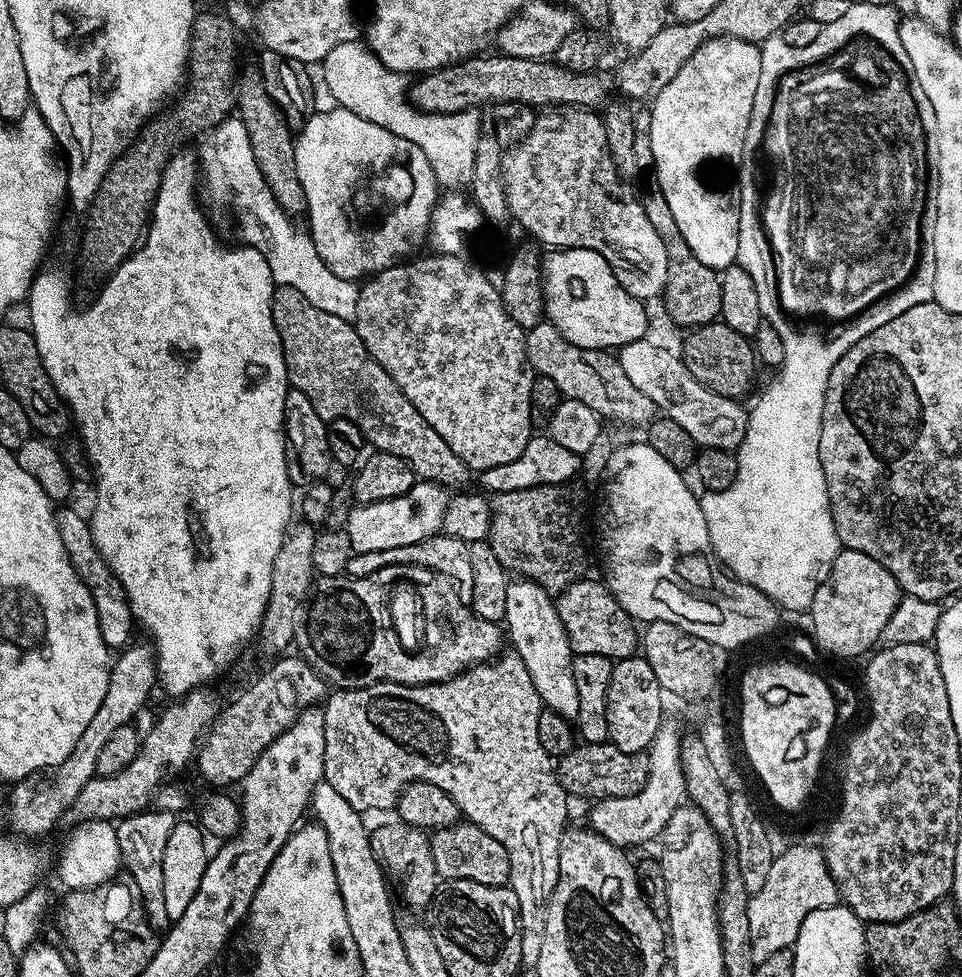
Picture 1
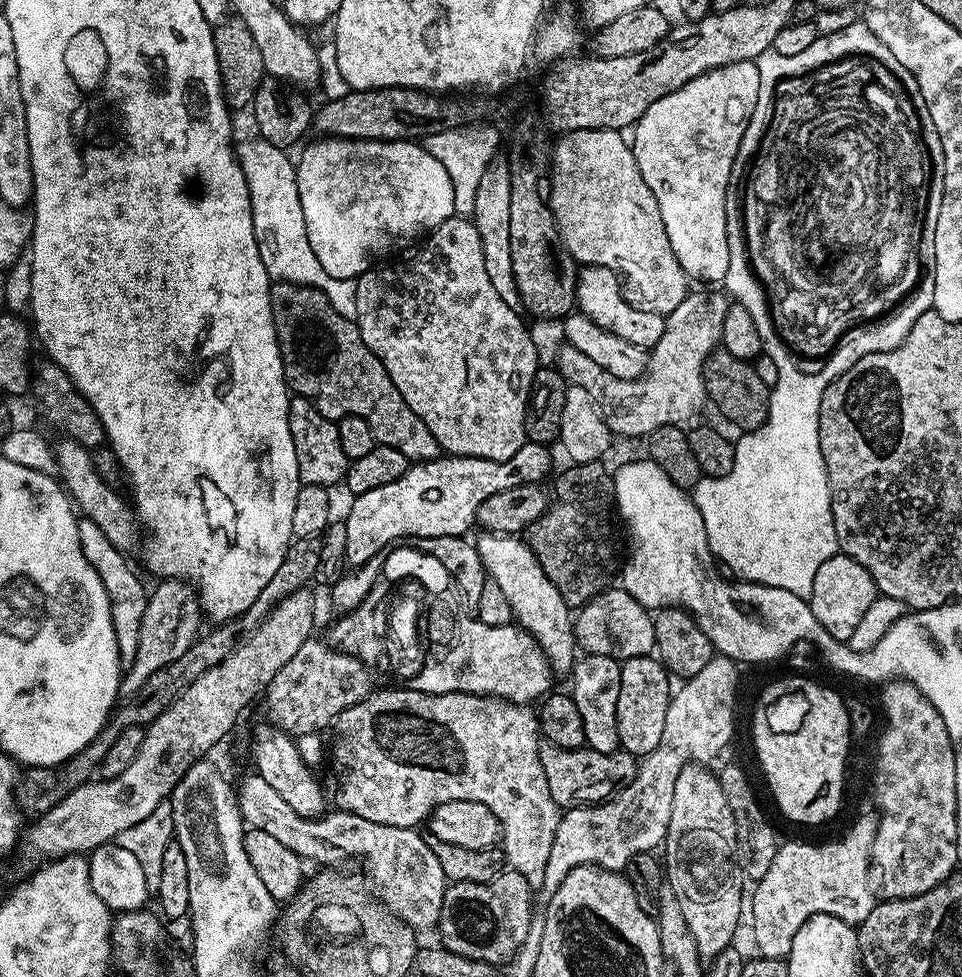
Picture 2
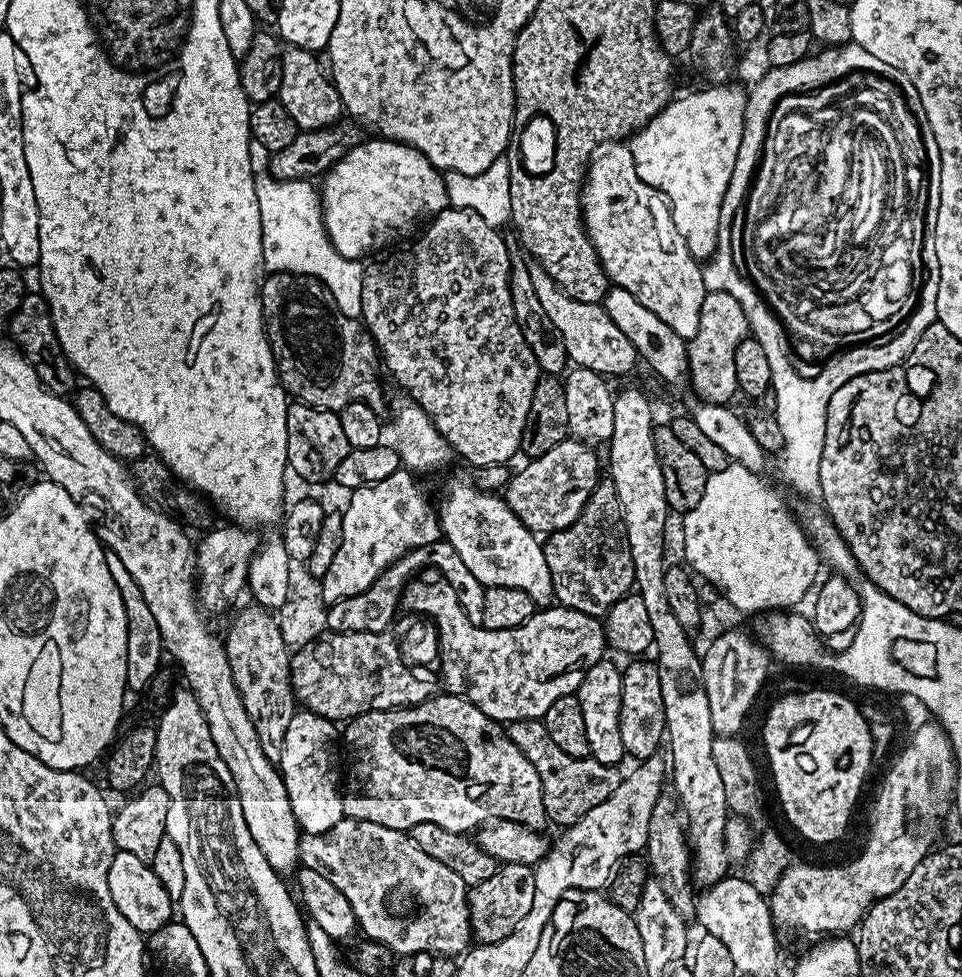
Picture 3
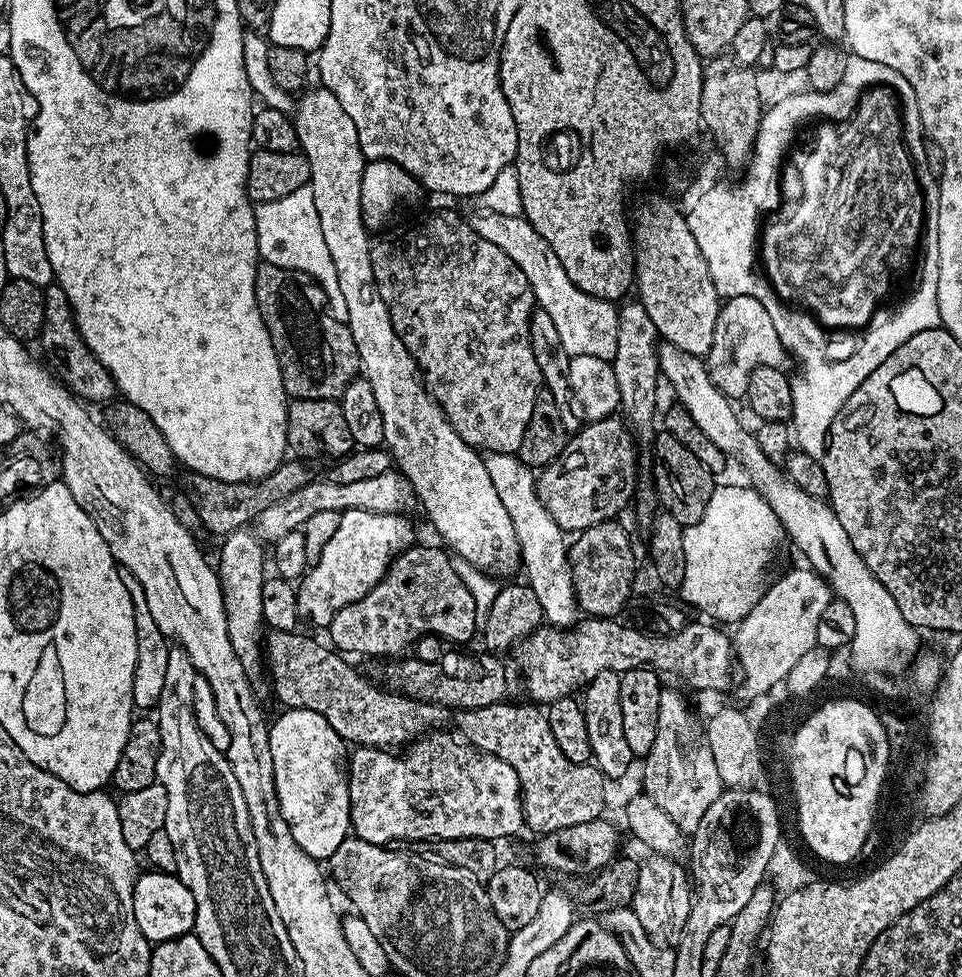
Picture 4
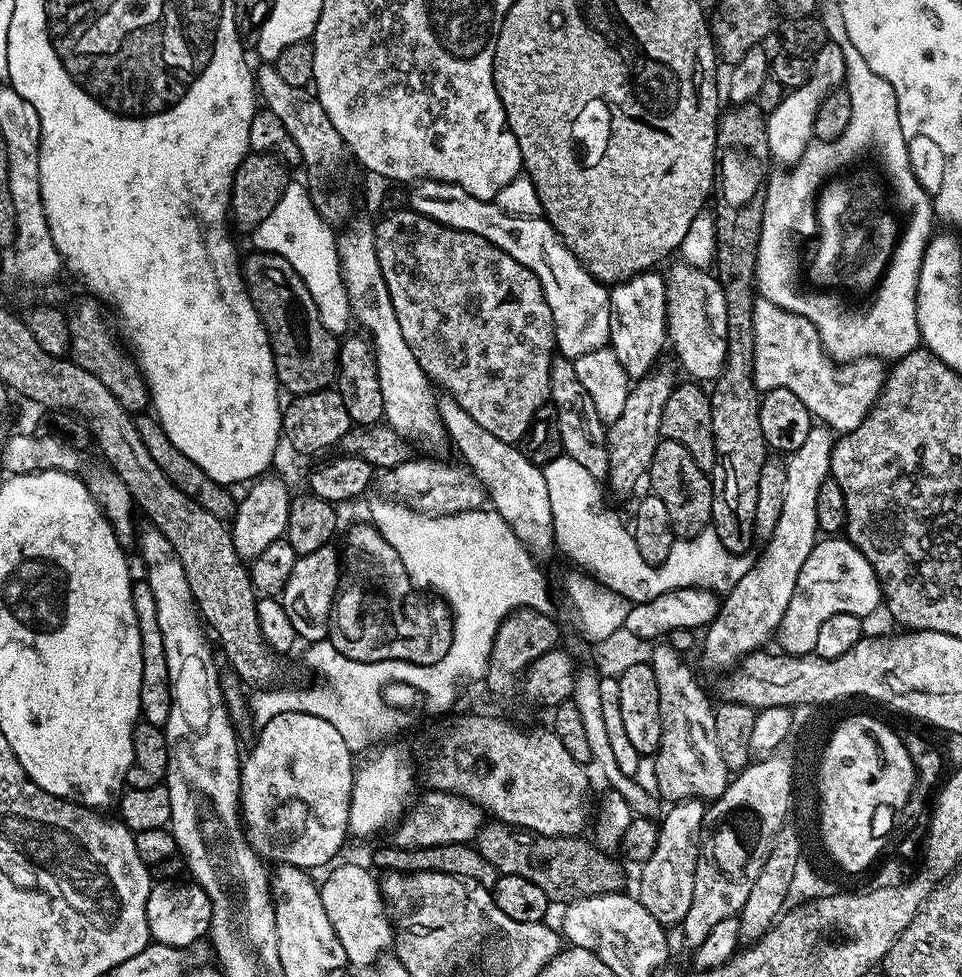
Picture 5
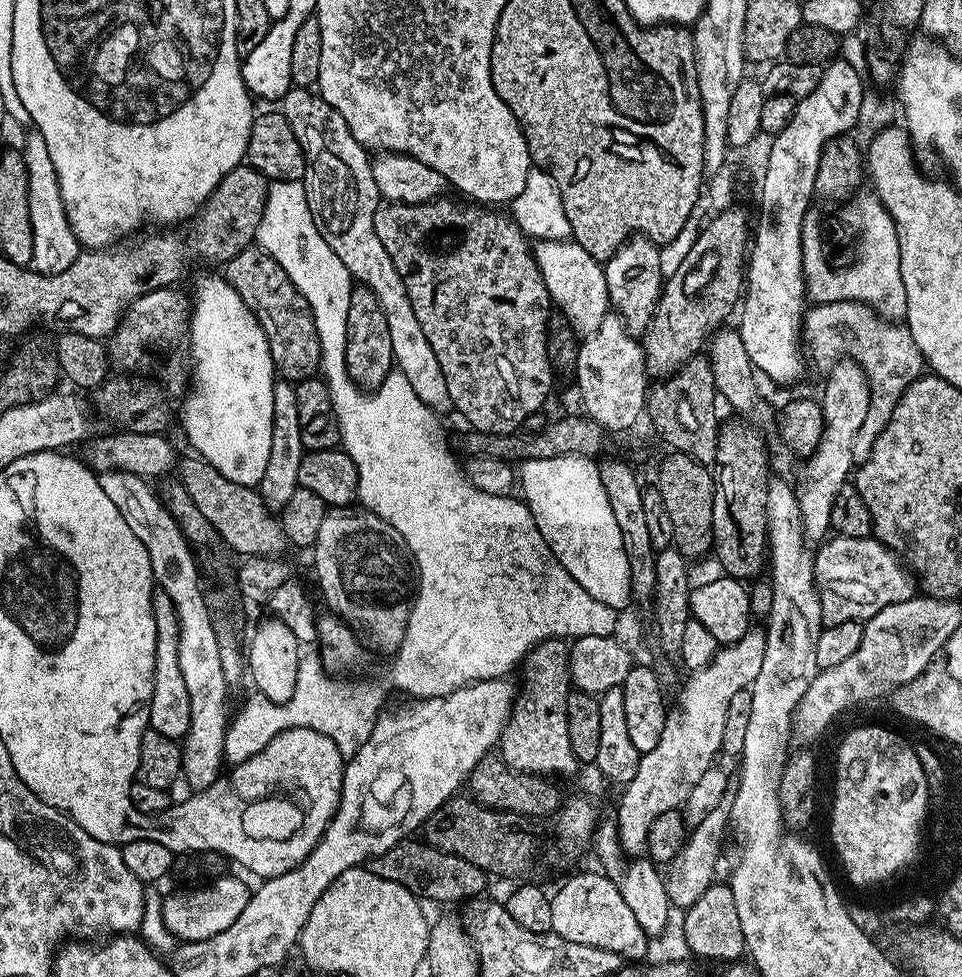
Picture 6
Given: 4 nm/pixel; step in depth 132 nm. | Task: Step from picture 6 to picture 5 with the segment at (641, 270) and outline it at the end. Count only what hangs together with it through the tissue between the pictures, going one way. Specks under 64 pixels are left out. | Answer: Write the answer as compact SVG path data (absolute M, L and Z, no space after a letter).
M659 271L639 272L620 283L611 285L610 298L610 334L608 344L614 354L618 354L618 362L622 362L622 370L626 370L629 381L644 379L657 367L656 359L660 351L666 348L668 340L668 286Z

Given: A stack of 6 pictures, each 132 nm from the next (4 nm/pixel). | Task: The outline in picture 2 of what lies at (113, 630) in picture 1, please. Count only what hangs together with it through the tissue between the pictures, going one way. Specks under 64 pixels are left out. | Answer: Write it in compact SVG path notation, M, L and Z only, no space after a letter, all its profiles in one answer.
M87 518L77 519L78 542L82 542L82 554L86 554L86 562L94 566L98 578L102 578L102 586L106 586L106 598L110 602L110 618L114 626L114 638L118 642L118 654L121 665L127 666L134 662L134 654L138 648L138 630L142 630L142 614L146 614L146 602L150 595L149 589L144 589L140 576L128 565L129 557L119 552L106 538L106 530L98 526L98 522Z

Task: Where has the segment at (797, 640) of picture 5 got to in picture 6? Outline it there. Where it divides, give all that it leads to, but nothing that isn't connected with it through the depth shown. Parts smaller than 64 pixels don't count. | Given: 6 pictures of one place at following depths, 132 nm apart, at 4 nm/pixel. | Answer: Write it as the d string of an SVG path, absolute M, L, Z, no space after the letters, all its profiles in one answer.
M833 535L825 539L815 549L814 563L816 565L816 591L820 594L822 618L825 625L846 622L847 620L865 621L870 619L878 610L886 610L894 602L906 602L914 595L914 580L909 569L905 567L899 556L889 550L885 544L872 536L866 538L846 538Z

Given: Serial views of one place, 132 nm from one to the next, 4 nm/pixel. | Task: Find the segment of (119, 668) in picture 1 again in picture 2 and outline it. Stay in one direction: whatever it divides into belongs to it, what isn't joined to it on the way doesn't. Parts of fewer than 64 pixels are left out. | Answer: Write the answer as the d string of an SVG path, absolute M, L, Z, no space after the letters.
M164 578L155 589L151 589L148 601L146 602L146 614L142 614L142 630L138 630L138 648L134 654L134 662L127 665L120 682L120 691L124 694L135 694L147 682L155 671L162 670L170 666L176 659L181 658L182 654L191 647L193 641L201 635L200 620L202 621L202 601L193 585L171 578Z

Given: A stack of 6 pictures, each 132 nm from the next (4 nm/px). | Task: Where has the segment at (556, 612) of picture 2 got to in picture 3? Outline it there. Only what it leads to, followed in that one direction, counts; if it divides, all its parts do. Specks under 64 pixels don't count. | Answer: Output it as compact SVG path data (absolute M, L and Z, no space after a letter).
M456 480L445 490L440 504L438 500L443 539L458 550L458 558L485 585L514 586L514 590L526 590L538 606L551 605L554 597L550 566L546 566L544 545L537 533L529 530L495 491L472 484Z

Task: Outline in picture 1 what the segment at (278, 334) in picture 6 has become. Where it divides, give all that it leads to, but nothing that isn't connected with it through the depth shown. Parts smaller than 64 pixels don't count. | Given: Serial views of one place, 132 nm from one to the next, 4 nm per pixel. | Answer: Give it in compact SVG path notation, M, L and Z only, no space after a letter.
M281 284L272 289L272 317L274 326L280 335L280 345L284 351L284 361L288 371L288 382L291 387L302 390L306 398L318 410L325 422L330 420L349 420L362 430L362 434L373 449L378 452L398 454L410 467L416 471L421 481L433 484L464 486L470 475L470 469L450 446L437 434L432 427L418 414L418 410L408 401L406 394L386 374L386 370L366 350L362 338L356 332L353 321L338 318L338 314L326 314L326 310L318 310L310 298L306 298L294 286Z

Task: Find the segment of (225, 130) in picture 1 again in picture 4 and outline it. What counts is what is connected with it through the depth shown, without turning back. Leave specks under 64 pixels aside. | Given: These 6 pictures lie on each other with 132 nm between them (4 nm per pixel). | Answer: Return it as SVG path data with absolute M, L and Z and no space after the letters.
M308 183L298 186L286 198L274 198L274 202L256 204L256 229L258 230L258 250L263 263L282 266L290 270L304 272L320 285L328 310L335 320L346 321L346 301L338 287L338 273L334 270L334 258L322 238L322 226L318 222L318 209L314 207L314 190Z

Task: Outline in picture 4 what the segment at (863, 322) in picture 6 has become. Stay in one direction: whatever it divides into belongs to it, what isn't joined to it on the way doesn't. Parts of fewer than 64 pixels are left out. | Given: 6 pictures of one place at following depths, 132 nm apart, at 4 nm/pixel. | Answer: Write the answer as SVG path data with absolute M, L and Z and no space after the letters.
M729 296L721 303L718 322L714 326L714 342L708 351L706 363L714 386L718 386L718 390L722 390L724 396L733 402L743 401L748 394L750 374L754 374L754 370L758 370L762 366L784 368L786 364L784 356L786 357L786 350L778 338L778 330L774 330L774 322L771 320L770 314L766 314L766 306L762 306L762 302L758 302L758 298Z

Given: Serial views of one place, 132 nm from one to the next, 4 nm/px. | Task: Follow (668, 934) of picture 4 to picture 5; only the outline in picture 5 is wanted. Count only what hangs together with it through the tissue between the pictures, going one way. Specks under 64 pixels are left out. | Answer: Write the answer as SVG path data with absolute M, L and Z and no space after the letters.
M684 799L675 801L669 808L671 809L668 812L666 810L661 817L654 853L640 866L640 892L638 891L640 904L665 928L681 925L689 913L700 850L699 840L703 835L701 824L707 805L698 799Z

